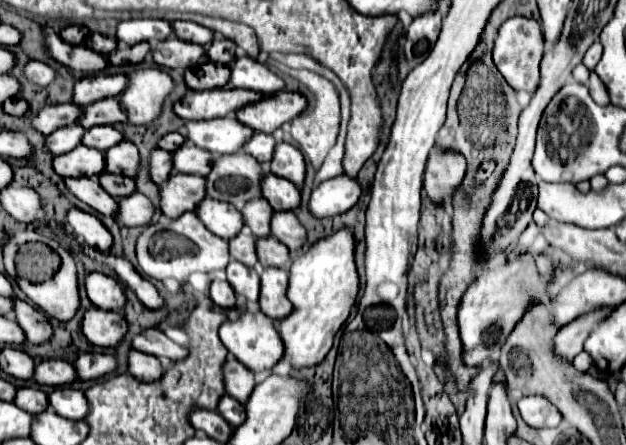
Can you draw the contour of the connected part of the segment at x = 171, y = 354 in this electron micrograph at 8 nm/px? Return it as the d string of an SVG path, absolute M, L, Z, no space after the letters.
M149 328L149 330L143 330L141 334L133 336L131 340L133 348L139 350L139 352L145 352L145 354L153 354L153 356L165 356L165 358L171 358L171 360L181 360L185 358L185 348L175 344L173 340L169 340L161 330L157 328Z

